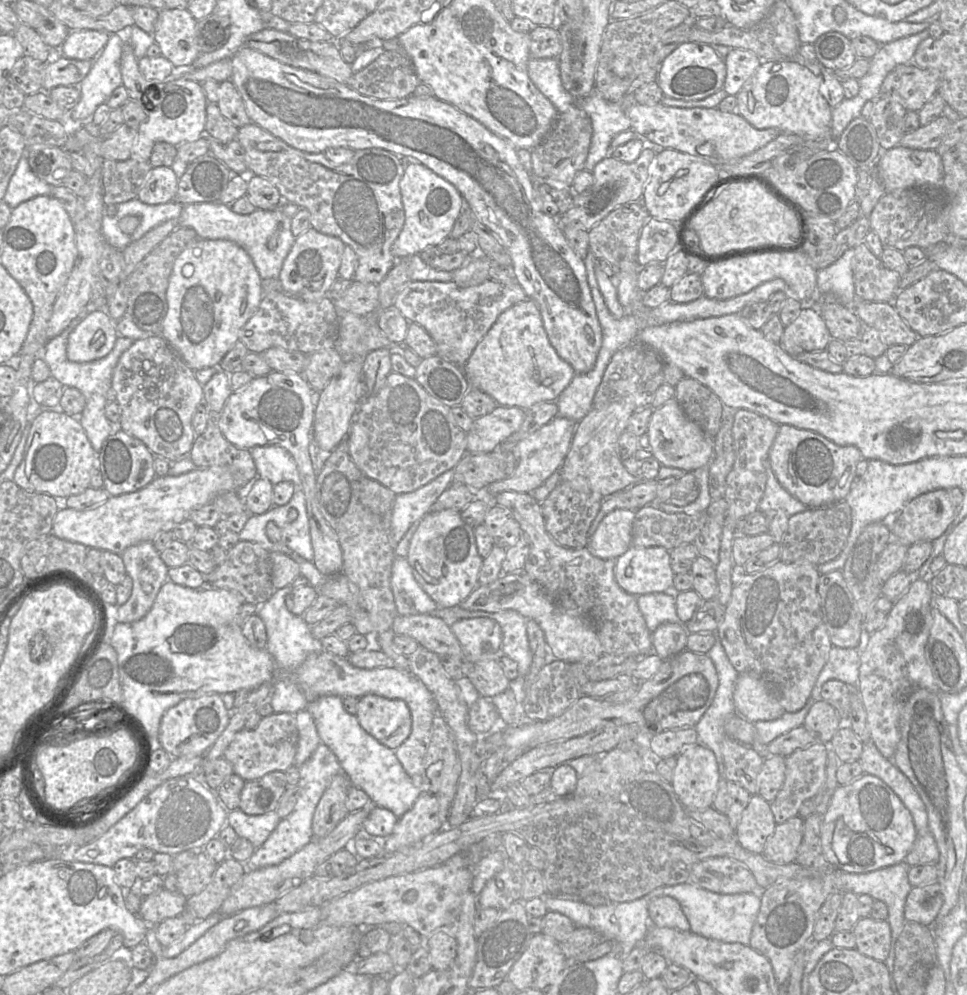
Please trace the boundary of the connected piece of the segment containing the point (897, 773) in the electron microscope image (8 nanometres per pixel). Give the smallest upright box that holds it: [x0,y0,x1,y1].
[858,739,929,833]

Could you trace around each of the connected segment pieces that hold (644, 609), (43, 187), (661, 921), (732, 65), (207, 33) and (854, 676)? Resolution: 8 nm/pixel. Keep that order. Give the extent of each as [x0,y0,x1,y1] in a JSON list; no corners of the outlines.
[[636,592,685,633],[4,150,52,209],[649,896,690,931],[723,48,762,96],[197,14,230,53],[816,646,860,689]]

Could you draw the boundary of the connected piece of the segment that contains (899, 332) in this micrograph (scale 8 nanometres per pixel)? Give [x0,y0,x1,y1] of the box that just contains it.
[852,302,920,345]

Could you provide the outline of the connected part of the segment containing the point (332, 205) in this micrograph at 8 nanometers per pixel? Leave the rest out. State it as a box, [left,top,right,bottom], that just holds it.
[236,123,405,284]

